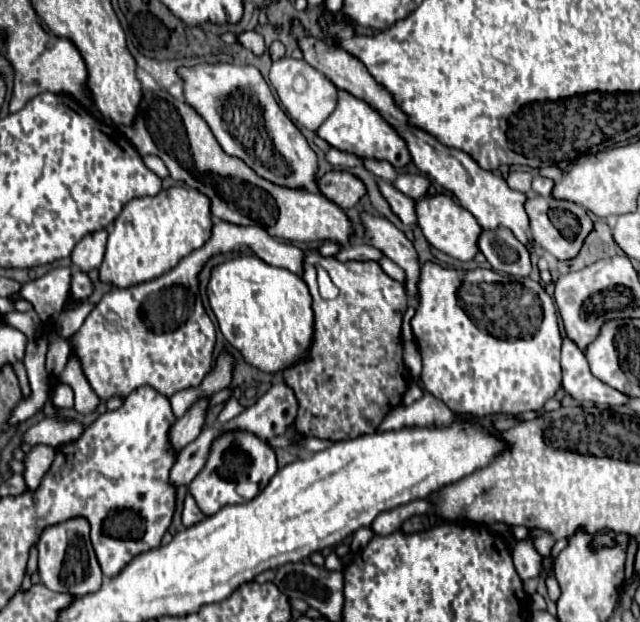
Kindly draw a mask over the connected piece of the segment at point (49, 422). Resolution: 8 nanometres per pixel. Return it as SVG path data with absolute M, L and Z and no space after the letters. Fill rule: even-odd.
M45 418L31 426L23 434L25 444L49 444L53 448L59 448L67 442L73 442L81 436L83 424L77 420L55 420L55 418Z

